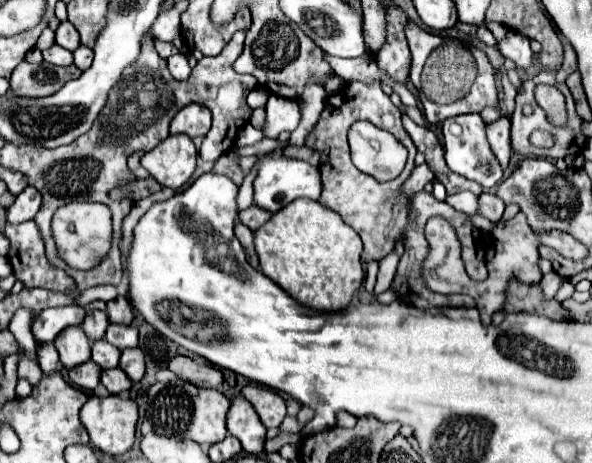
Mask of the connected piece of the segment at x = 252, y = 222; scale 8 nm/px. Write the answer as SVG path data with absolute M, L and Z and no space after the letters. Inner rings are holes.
M250 206L250 208L246 208L246 210L242 210L240 214L240 220L254 232L254 230L258 230L264 222L268 222L270 220L270 212L266 212L266 210L262 210L262 208L258 208L258 206Z

